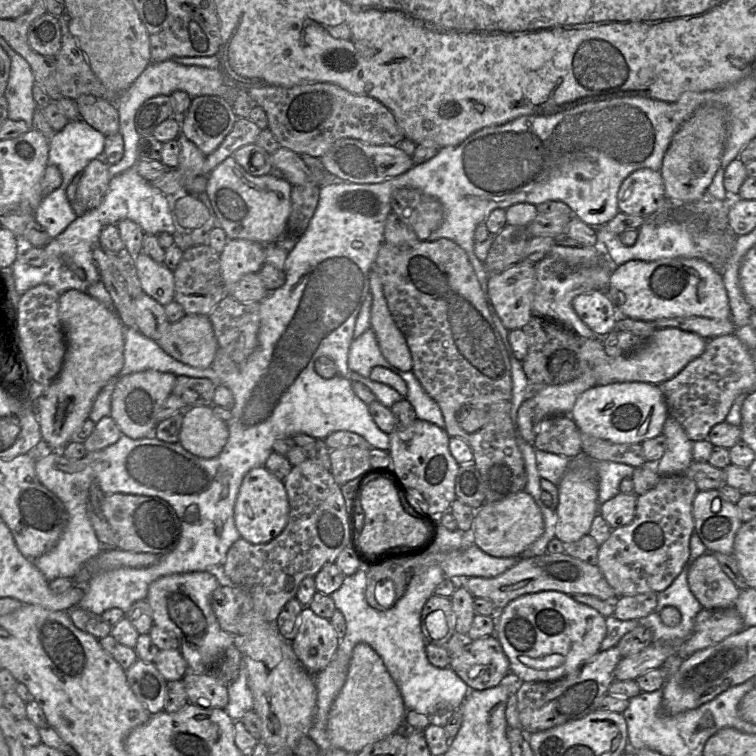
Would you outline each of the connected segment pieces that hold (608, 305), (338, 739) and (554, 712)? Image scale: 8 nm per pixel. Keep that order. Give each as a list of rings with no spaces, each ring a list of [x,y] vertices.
[[[594,290],[576,296],[572,307],[595,336],[604,338],[619,319],[619,314],[605,291]]]
[[[366,643],[354,646],[343,687],[334,699],[327,719],[327,736],[335,748],[357,754],[365,746],[399,730],[404,732],[407,709],[380,656]]]
[[[614,646],[605,651],[600,650],[580,668],[560,679],[523,682],[516,691],[523,731],[530,735],[582,718],[595,711],[600,699],[608,693],[610,685],[615,681],[614,670],[622,658],[619,649]]]

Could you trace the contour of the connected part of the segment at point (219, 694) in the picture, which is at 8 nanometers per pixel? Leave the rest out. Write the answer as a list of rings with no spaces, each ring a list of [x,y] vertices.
[[[189,673],[182,679],[189,703],[224,709],[228,703],[227,685],[210,673]]]

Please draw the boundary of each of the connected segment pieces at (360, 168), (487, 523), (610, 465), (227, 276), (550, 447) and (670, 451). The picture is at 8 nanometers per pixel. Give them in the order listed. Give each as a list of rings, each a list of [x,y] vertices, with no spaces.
[[[352,138],[336,141],[320,161],[326,171],[351,183],[380,183],[407,172],[414,165],[412,157],[396,145],[370,145]]]
[[[519,491],[495,502],[484,502],[475,511],[474,544],[494,557],[513,557],[535,542],[544,532],[544,520],[539,506],[526,491]]]
[[[606,460],[594,461],[594,468],[598,475],[598,501],[603,504],[620,493],[620,483],[626,477],[631,477],[635,467],[624,463]]]
[[[229,239],[220,253],[222,278],[227,287],[247,274],[258,273],[265,263],[265,245],[246,239]]]
[[[549,415],[537,425],[533,447],[574,458],[582,452],[580,434],[577,425],[569,415]]]
[[[673,417],[664,423],[662,435],[666,438],[666,450],[656,463],[656,470],[662,475],[684,474],[693,461],[693,441],[681,424]]]

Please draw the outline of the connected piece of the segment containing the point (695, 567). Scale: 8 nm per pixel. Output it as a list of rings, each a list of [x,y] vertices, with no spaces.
[[[712,553],[695,559],[688,570],[688,585],[706,609],[724,609],[735,606],[740,589],[727,576]]]

